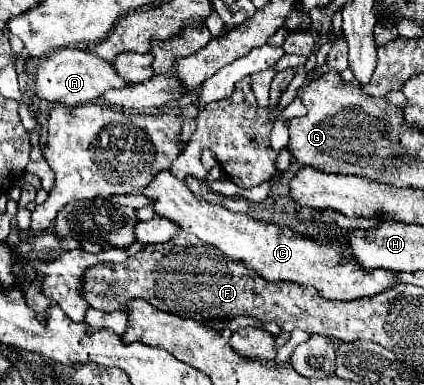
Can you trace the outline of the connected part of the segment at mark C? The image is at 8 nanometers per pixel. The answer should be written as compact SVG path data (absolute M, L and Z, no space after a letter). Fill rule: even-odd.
M158 172L150 186L146 188L148 198L154 200L154 210L176 222L184 232L196 234L200 240L216 246L232 260L242 260L254 272L266 280L290 280L302 286L314 286L326 300L356 300L364 296L374 296L396 284L390 270L362 270L348 252L318 246L302 234L290 228L280 228L250 218L248 214L232 214L220 206L214 206L198 196L194 196L184 180L178 180L170 172Z

